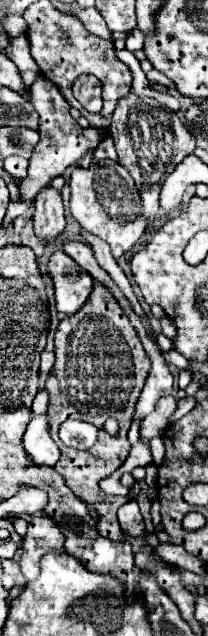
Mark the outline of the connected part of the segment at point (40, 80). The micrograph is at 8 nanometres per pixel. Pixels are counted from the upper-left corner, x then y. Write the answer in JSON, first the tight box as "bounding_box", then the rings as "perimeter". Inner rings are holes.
{"bounding_box":[17,74,101,202],"perimeter":[[[39,74],[37,80],[33,82],[31,92],[29,92],[29,102],[33,102],[33,108],[39,114],[39,136],[41,136],[41,140],[39,140],[39,144],[35,146],[35,150],[29,158],[27,178],[23,178],[17,186],[19,188],[19,202],[33,202],[33,198],[39,194],[39,190],[43,186],[47,186],[53,178],[61,176],[67,166],[75,166],[81,160],[81,156],[87,150],[95,150],[97,142],[101,140],[101,130],[97,130],[97,128],[81,130],[79,128],[79,124],[69,114],[71,106],[61,96],[57,86],[53,86],[53,82],[49,82],[43,74]]]}

